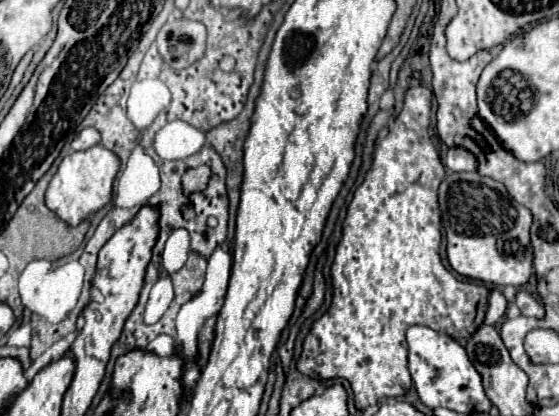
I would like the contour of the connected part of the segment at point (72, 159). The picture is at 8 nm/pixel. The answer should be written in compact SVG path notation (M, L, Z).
M94 145L86 151L74 151L64 157L56 175L46 189L46 207L54 211L70 227L78 227L90 213L100 211L112 199L112 181L118 173L118 157L102 145Z

